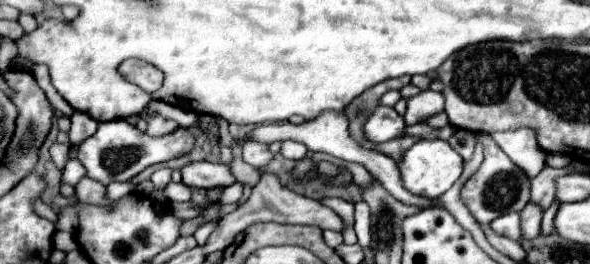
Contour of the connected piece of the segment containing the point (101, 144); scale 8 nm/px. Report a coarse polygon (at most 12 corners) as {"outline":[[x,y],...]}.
{"outline":[[126,120],[100,122],[80,144],[90,178],[128,182],[188,154],[184,128],[162,138]]}

